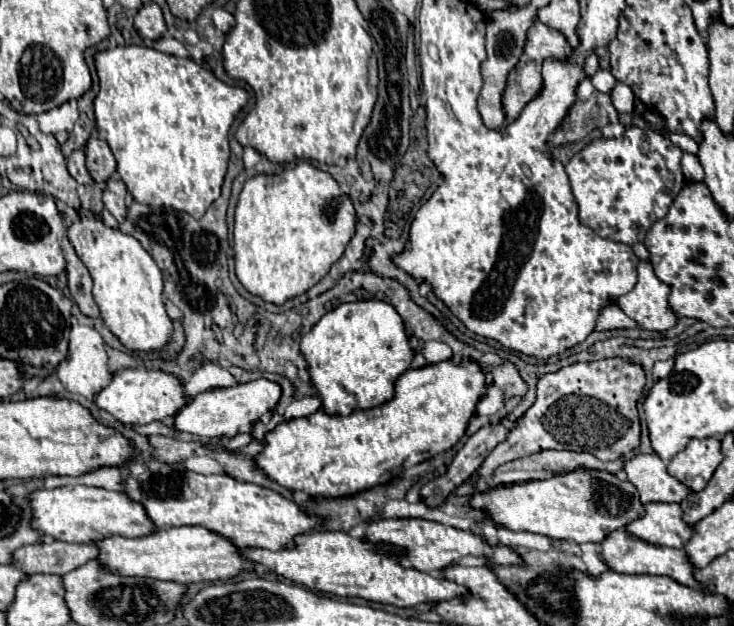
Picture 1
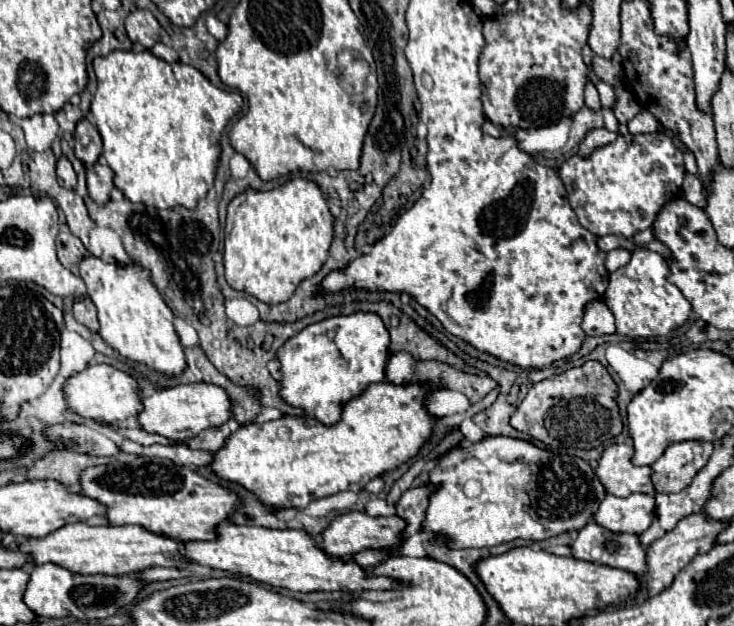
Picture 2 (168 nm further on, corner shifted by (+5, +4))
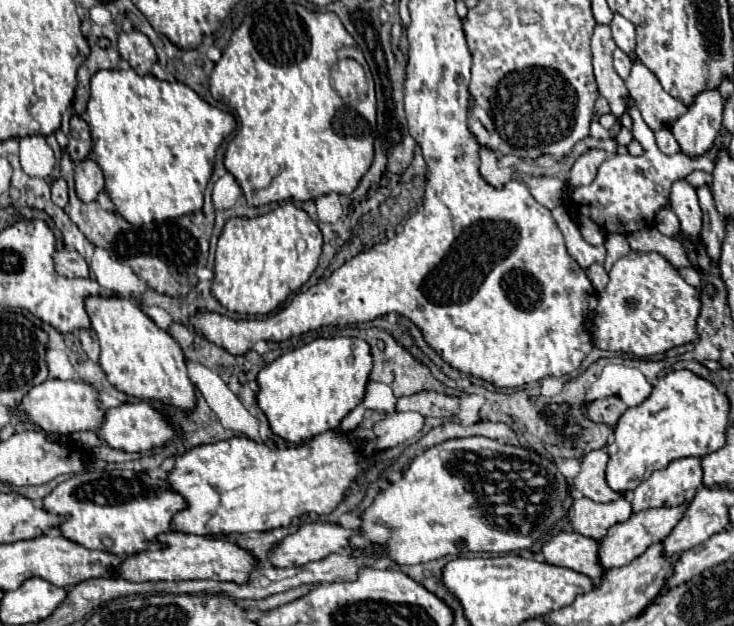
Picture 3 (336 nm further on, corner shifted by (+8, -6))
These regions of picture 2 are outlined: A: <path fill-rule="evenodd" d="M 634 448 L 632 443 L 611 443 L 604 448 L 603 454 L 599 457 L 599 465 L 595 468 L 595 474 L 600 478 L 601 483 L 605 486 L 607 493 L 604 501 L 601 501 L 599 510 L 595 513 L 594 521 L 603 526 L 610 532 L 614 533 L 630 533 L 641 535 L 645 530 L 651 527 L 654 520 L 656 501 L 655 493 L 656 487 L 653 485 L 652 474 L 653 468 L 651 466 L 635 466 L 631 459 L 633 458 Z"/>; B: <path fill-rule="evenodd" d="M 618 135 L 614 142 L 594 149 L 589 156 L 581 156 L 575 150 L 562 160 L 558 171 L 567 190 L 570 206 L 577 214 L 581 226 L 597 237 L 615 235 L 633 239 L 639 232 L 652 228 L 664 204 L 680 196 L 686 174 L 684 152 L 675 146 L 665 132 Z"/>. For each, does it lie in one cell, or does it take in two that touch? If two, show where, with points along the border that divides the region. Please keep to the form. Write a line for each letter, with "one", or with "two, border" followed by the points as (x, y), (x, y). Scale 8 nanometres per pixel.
A: two, border (608, 494), (612, 493), (624, 497), (630, 493), (642, 492), (649, 493), (653, 497)
B: one

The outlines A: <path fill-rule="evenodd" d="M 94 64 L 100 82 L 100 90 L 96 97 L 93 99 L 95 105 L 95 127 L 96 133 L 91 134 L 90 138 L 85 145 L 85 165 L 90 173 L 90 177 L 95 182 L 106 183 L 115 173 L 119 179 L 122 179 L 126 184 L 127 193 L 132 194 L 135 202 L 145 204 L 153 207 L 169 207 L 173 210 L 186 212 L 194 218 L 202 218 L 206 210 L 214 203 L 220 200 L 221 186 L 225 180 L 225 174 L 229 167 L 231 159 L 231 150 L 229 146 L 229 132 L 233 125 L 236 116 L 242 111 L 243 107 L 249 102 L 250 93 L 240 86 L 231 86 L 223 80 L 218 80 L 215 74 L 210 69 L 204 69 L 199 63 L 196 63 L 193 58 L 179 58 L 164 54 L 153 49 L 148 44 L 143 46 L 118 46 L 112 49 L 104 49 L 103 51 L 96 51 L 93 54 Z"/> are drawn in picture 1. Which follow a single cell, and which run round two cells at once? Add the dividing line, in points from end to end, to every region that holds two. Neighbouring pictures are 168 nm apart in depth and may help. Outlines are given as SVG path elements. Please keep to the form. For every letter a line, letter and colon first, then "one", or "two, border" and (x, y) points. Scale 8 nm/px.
A: two, border (95, 133), (107, 144), (116, 162), (116, 172)

